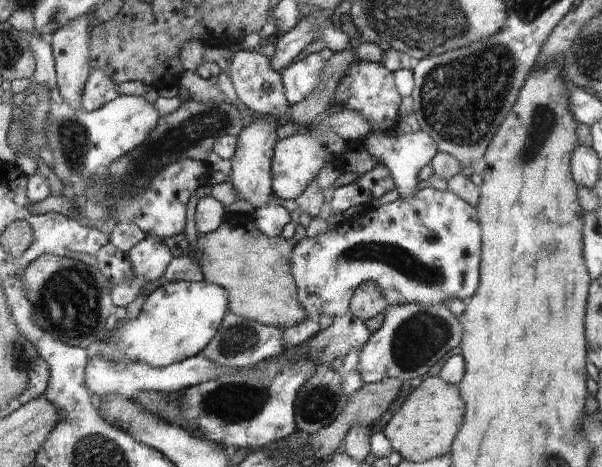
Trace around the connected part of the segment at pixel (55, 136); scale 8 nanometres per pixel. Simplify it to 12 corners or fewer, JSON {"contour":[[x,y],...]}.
{"contour":[[20,31],[48,88],[52,171],[77,188],[145,143],[154,103],[121,95],[72,110],[48,39]]}

